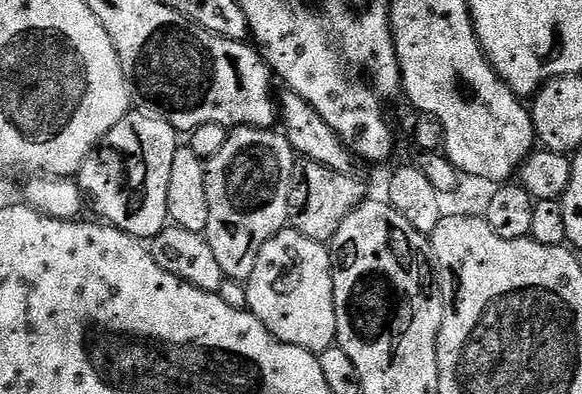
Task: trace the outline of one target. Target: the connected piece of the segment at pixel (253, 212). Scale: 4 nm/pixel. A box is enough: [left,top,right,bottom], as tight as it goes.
[203,127,299,281]

